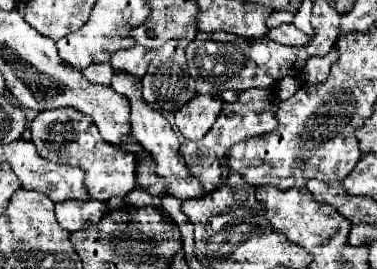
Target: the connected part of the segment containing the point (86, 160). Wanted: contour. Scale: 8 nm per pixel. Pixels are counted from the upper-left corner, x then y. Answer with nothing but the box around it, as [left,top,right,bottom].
[31,108,135,202]

